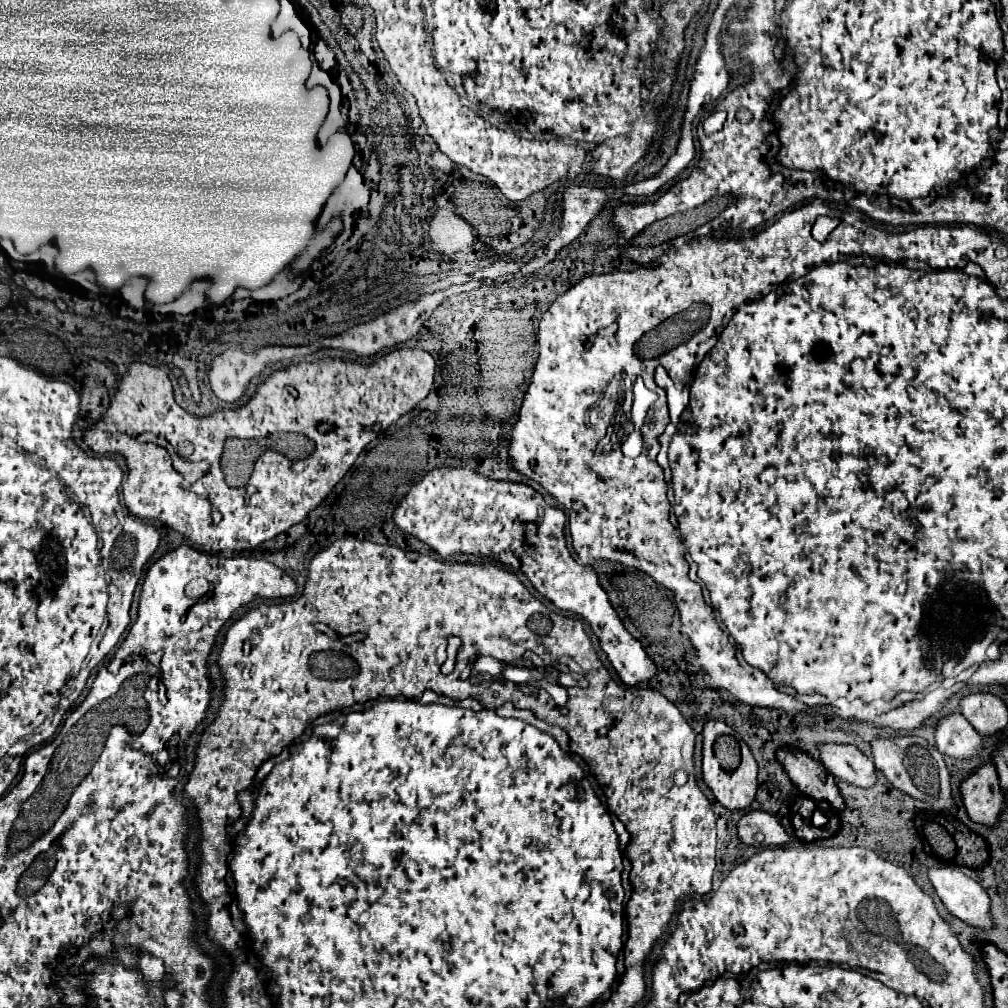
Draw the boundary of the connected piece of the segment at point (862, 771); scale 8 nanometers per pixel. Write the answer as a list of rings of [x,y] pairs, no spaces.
[[[823,744],[821,746],[821,764],[835,778],[841,778],[859,788],[871,788],[877,782],[873,760],[869,760],[855,746]]]

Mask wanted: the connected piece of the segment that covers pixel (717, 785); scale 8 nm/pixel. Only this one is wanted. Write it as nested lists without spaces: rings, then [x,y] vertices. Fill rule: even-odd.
[[[709,720],[705,724],[705,728],[703,728],[703,780],[711,788],[713,796],[717,798],[717,802],[721,806],[725,806],[727,810],[747,810],[751,806],[751,802],[755,800],[755,792],[757,792],[757,762],[755,762],[749,746],[741,740],[741,736],[731,726],[727,726],[725,722],[719,722],[719,720]],[[723,734],[733,736],[739,742],[739,746],[741,746],[741,766],[735,772],[731,772],[731,774],[727,774],[719,766],[719,762],[717,762],[717,758],[713,754],[713,744]]]

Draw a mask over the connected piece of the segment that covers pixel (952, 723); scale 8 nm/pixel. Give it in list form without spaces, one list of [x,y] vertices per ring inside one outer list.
[[[951,714],[939,720],[935,744],[941,754],[955,760],[975,758],[983,750],[981,734],[961,714]]]

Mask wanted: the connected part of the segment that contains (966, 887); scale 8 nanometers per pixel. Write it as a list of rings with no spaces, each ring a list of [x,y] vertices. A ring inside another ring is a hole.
[[[951,864],[933,868],[929,872],[929,878],[949,914],[979,930],[993,928],[989,916],[991,900],[977,880],[969,878],[957,866]]]

